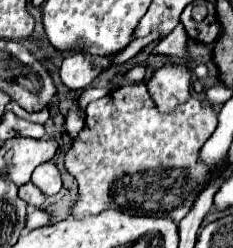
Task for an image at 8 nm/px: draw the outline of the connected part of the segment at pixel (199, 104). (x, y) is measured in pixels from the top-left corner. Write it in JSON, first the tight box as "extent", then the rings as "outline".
{"extent":[65,82,217,224],"outline":[[[135,82],[135,84],[125,84],[121,86],[119,90],[107,94],[105,98],[101,100],[95,100],[95,102],[89,102],[87,104],[87,122],[83,126],[83,130],[71,140],[71,148],[65,152],[65,170],[77,180],[79,184],[79,194],[77,194],[77,200],[71,208],[71,214],[73,216],[81,216],[81,214],[99,214],[103,210],[121,210],[125,214],[131,214],[131,216],[157,216],[157,218],[171,218],[175,224],[193,208],[197,196],[201,194],[201,190],[207,186],[207,180],[209,180],[209,166],[205,166],[203,162],[199,162],[199,150],[201,146],[205,144],[205,140],[215,132],[217,128],[217,112],[215,112],[215,106],[211,106],[211,102],[205,102],[203,98],[199,96],[189,96],[189,102],[183,102],[181,106],[177,106],[175,110],[167,112],[167,114],[161,114],[153,102],[153,98],[149,96],[149,90],[147,90],[147,84],[145,82]]]}

